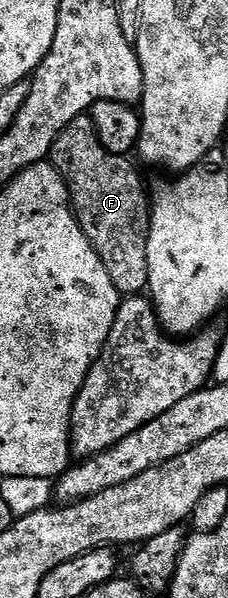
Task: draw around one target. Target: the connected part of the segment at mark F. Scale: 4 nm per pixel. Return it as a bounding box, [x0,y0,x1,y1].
[51,115,151,297]

